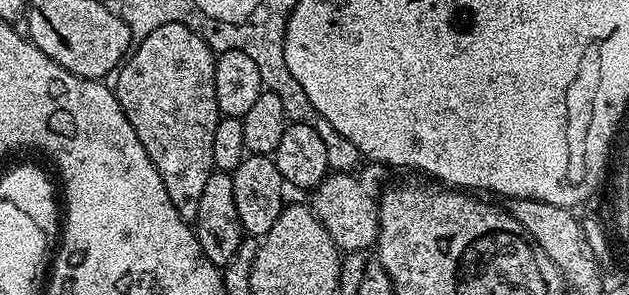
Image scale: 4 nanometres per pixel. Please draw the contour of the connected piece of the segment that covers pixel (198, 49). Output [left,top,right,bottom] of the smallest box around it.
[118,23,222,223]

